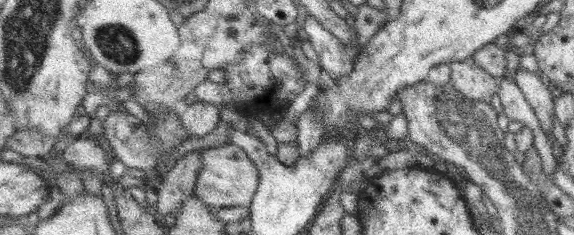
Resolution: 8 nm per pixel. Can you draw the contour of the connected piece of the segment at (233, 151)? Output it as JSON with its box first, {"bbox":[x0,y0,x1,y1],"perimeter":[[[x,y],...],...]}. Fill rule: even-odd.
{"bbox":[195,143,262,208],"perimeter":[[[231,143],[201,151],[201,153],[203,153],[203,169],[200,171],[195,196],[199,196],[212,208],[237,206],[251,208],[262,178],[252,158],[240,146]]]}

